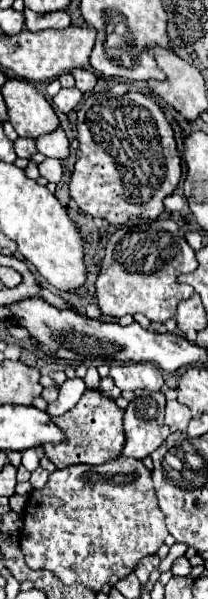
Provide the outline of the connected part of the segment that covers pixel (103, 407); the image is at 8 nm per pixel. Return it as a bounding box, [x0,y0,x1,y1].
[42,390,124,468]

